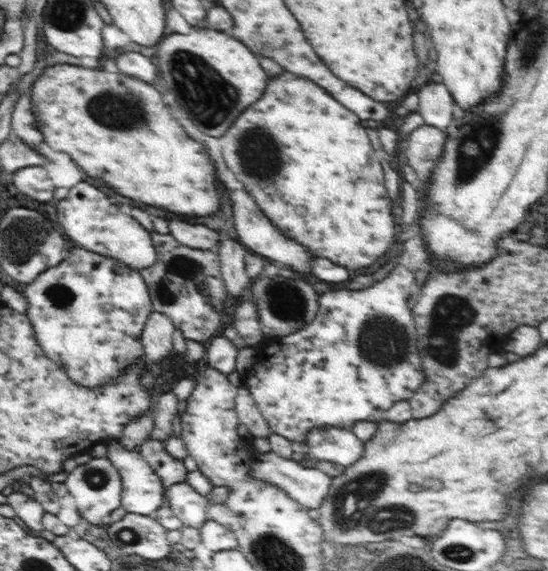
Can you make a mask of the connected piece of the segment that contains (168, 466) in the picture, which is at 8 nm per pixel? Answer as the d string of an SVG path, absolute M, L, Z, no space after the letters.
M148 439L140 445L140 454L161 478L164 487L169 488L175 483L188 482L188 471L185 464L181 460L173 461L162 441Z

